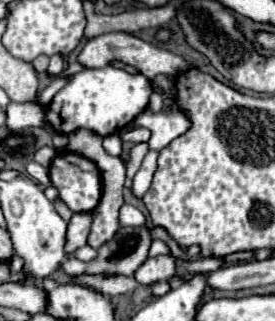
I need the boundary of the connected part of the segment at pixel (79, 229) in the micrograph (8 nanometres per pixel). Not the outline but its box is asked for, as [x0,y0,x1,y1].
[65,211,95,253]

